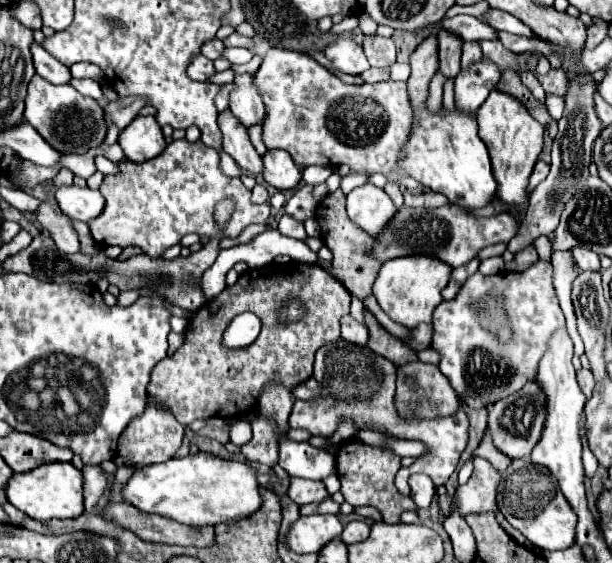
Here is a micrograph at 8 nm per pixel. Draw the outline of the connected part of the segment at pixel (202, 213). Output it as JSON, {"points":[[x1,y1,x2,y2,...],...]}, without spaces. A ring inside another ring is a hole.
{"points":[[173,140,159,156,143,164,121,160,117,166,119,174,105,176,99,188,105,198,105,210,93,218,93,222,87,222,99,246,139,246,145,254,159,258,163,250,179,244,179,240,189,232,207,234,211,238,235,238,245,226,267,224,269,220,271,206,253,204,251,190,247,190,239,178,225,176,219,168,219,154,201,140,195,144,189,144,187,140],[227,196,237,200,237,208,227,228,219,232,213,208]]}

